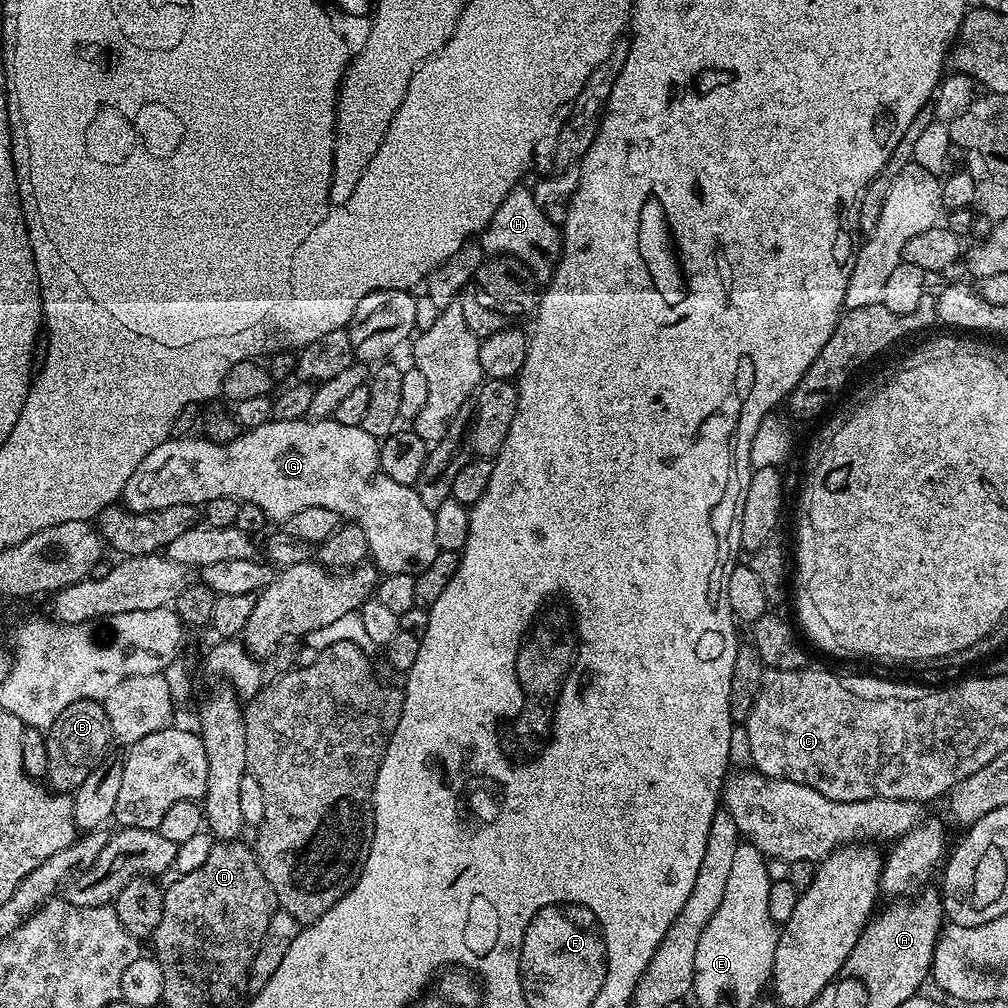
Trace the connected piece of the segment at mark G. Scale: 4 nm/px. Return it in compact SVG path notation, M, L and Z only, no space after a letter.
M271 418L265 424L259 425L257 428L250 428L241 431L233 440L227 444L218 444L214 440L207 438L199 438L195 440L192 436L184 436L181 440L169 438L162 441L158 446L154 446L154 450L150 450L150 454L146 454L146 458L142 458L142 462L138 462L138 470L134 470L134 474L126 482L127 488L204 488L204 492L240 492L240 502L245 504L253 504L260 507L267 519L274 522L287 522L294 514L298 514L302 510L306 510L310 506L322 506L326 510L334 510L334 514L338 518L357 524L362 530L362 534L366 536L368 550L370 553L371 563L375 564L377 569L384 574L406 574L421 572L426 570L426 566L430 566L430 562L434 562L437 554L436 539L434 538L434 511L431 508L422 506L422 502L418 498L415 487L407 484L399 484L394 482L394 478L390 478L390 474L386 474L380 465L380 444L377 437L366 434L366 430L360 425L344 426L341 422L329 418L327 420L314 420L311 418L303 418L300 420L282 421Z

